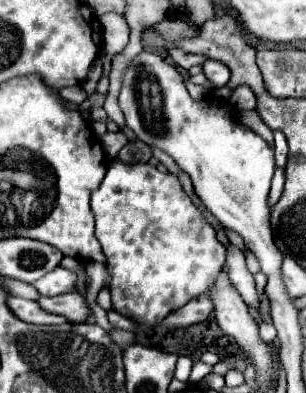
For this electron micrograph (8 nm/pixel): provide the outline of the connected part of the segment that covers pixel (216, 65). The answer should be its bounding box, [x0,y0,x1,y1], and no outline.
[203,60,231,88]

